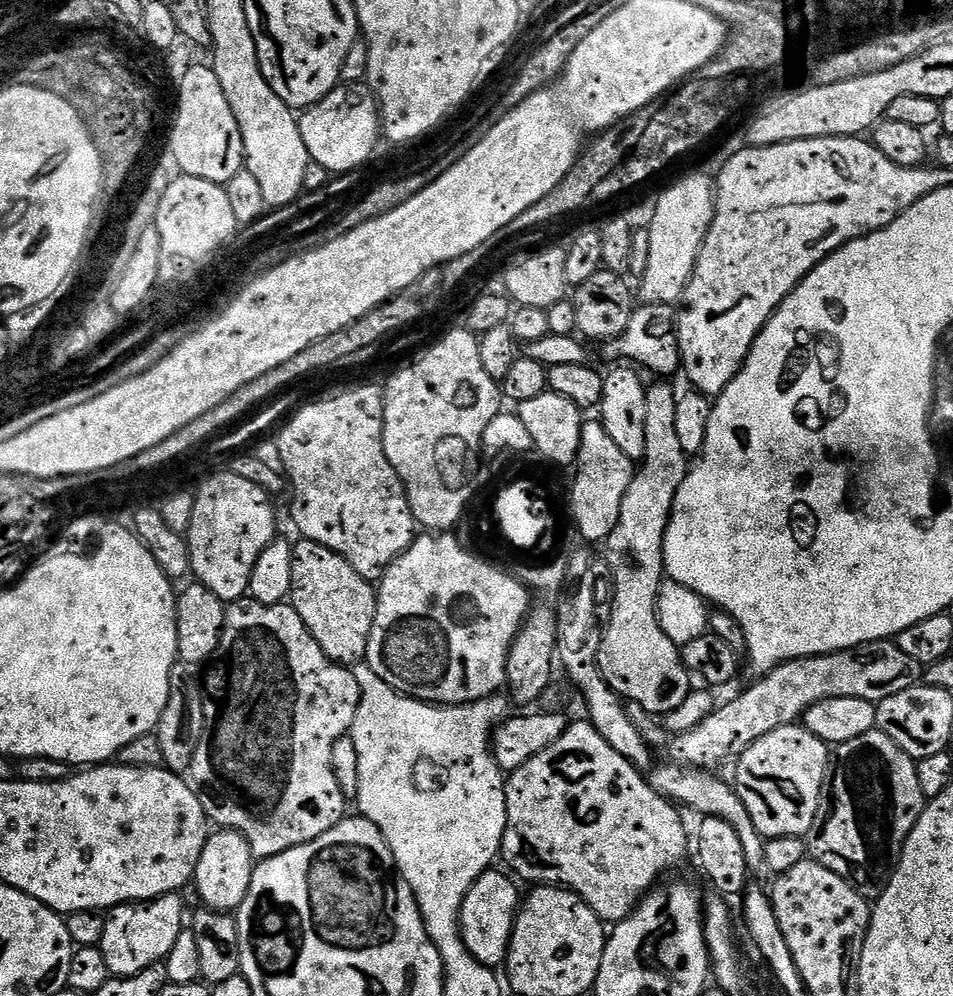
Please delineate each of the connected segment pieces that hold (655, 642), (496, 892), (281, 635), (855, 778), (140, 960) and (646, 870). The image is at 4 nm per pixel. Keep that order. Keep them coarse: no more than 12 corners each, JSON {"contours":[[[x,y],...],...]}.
{"contours":[[[647,385],[646,450],[606,541],[598,662],[625,701],[678,710],[694,677],[656,613],[690,457],[678,392]],[[489,870],[460,911],[466,950],[493,970],[507,961],[522,892]],[[227,605],[190,783],[257,861],[345,819],[355,671]],[[885,732],[835,745],[808,855],[875,902],[925,807]],[[179,895],[121,904],[102,942],[112,976],[163,962],[185,931]],[[584,718],[510,773],[502,860],[625,920],[690,852]]]}

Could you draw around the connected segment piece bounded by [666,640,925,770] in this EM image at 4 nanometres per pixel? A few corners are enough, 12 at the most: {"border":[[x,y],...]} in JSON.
{"border":[[892,640],[788,660],[666,749],[719,769],[826,698],[923,681]]}

